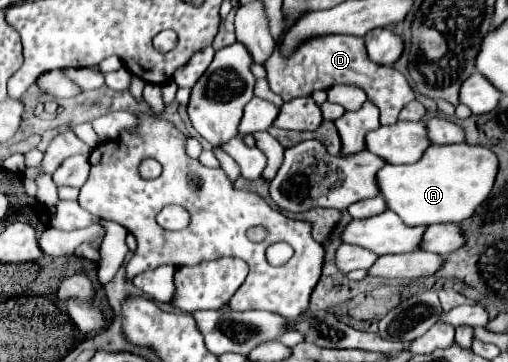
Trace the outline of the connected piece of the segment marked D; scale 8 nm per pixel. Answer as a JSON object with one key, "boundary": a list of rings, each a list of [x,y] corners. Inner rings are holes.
{"boundary":[[[329,35],[321,39],[313,39],[309,43],[303,43],[297,49],[297,55],[291,55],[289,59],[279,57],[279,49],[271,55],[269,63],[265,63],[269,87],[273,93],[281,95],[283,101],[291,101],[295,97],[311,97],[315,91],[331,89],[337,83],[351,83],[361,87],[369,101],[373,101],[381,111],[381,125],[393,125],[397,123],[397,117],[401,109],[415,99],[413,89],[409,87],[407,79],[395,71],[389,65],[373,63],[367,57],[365,45],[361,37],[349,37],[349,35]]]}

